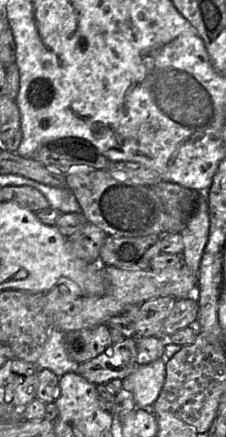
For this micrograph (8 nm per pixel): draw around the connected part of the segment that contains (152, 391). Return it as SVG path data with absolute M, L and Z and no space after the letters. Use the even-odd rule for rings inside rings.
M161 358L145 365L137 365L133 373L124 381L134 396L137 408L149 409L163 388L166 376L166 359Z

